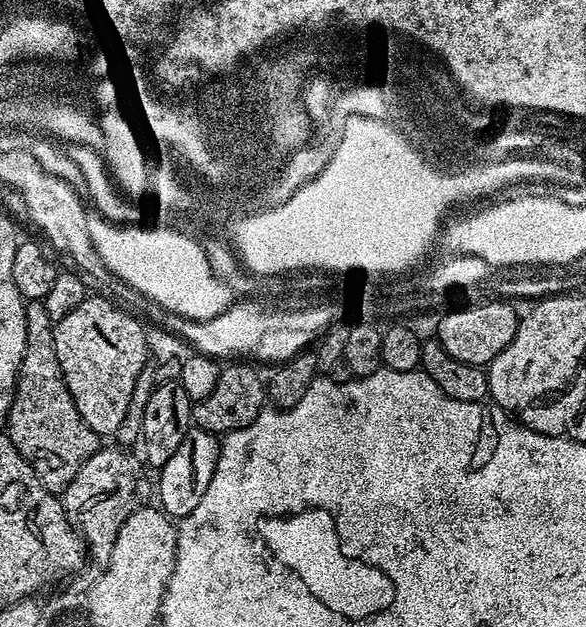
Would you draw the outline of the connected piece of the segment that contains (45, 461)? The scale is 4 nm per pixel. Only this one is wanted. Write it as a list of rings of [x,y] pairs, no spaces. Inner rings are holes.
[[[29,300],[26,310],[26,350],[16,374],[16,391],[12,393],[12,405],[8,411],[6,434],[10,442],[22,454],[22,458],[34,470],[34,474],[46,486],[48,492],[62,494],[74,482],[74,474],[97,448],[101,437],[78,414],[74,398],[64,381],[62,366],[54,350],[54,322],[46,314],[43,300]]]

